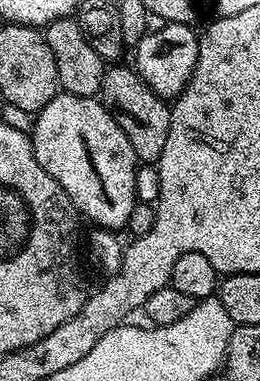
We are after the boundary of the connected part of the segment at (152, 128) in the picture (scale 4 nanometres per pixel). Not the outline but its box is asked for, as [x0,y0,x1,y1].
[100,65,171,164]

